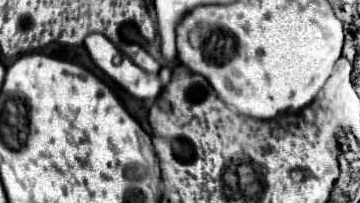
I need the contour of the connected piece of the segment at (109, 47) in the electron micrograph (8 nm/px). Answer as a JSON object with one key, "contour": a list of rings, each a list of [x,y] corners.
{"contour":[[[99,33],[89,35],[85,39],[85,48],[93,63],[133,97],[155,99],[161,93],[159,73],[147,73],[141,67],[135,67],[135,63],[125,53],[121,53],[107,37]]]}

